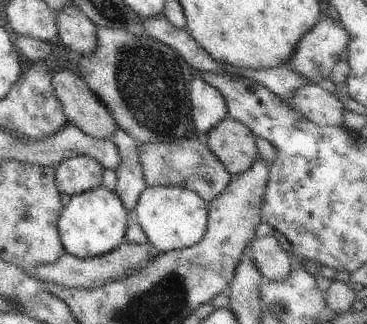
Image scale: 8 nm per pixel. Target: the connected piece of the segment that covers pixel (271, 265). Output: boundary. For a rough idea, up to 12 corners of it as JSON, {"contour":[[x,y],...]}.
{"contour":[[274,236],[249,246],[264,279],[290,277],[293,260]]}

